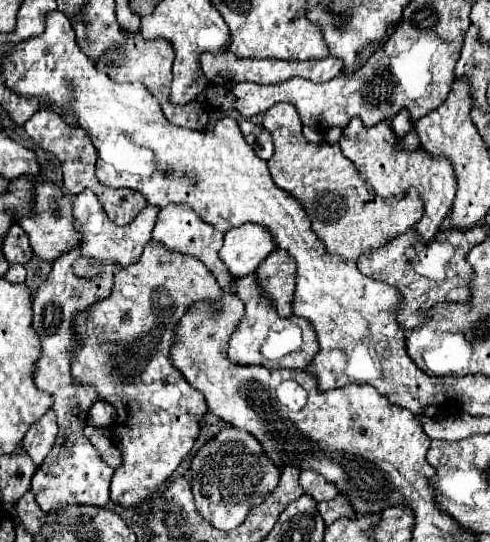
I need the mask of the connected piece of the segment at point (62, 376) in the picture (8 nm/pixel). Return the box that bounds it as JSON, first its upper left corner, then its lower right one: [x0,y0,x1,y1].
[31,189,159,513]

